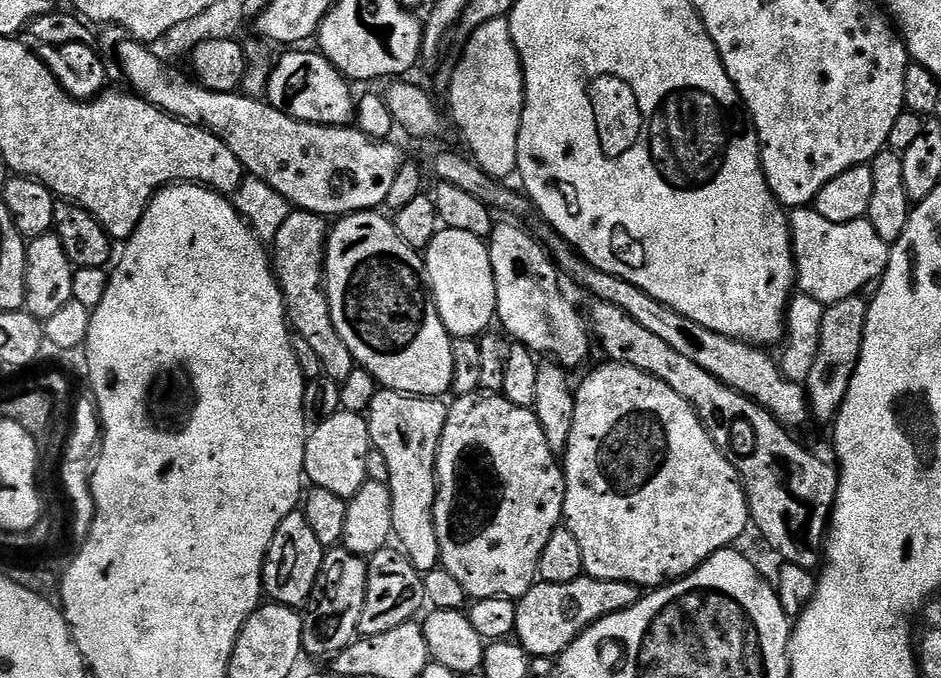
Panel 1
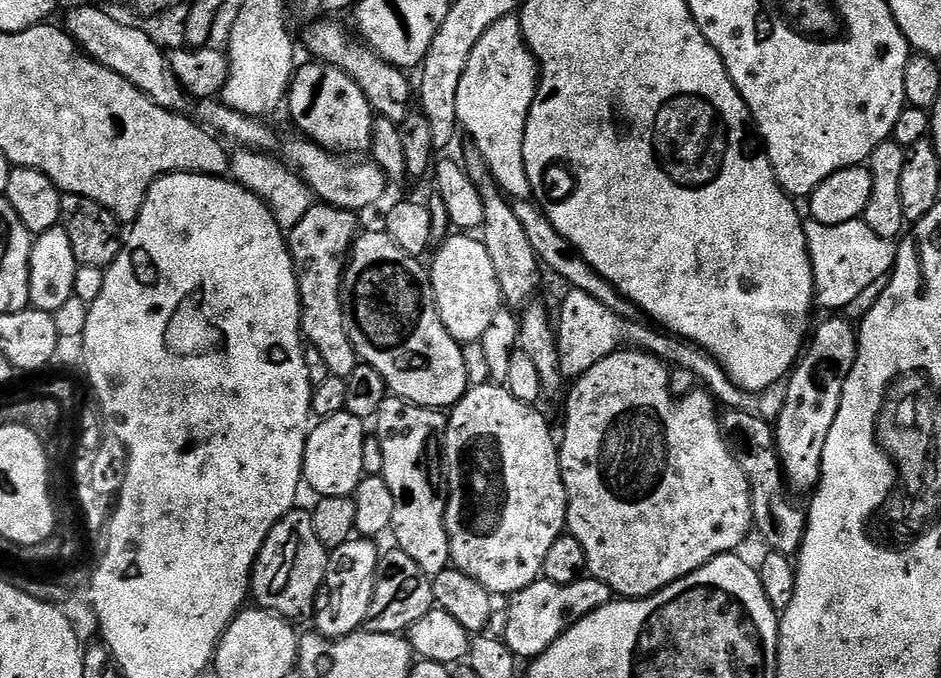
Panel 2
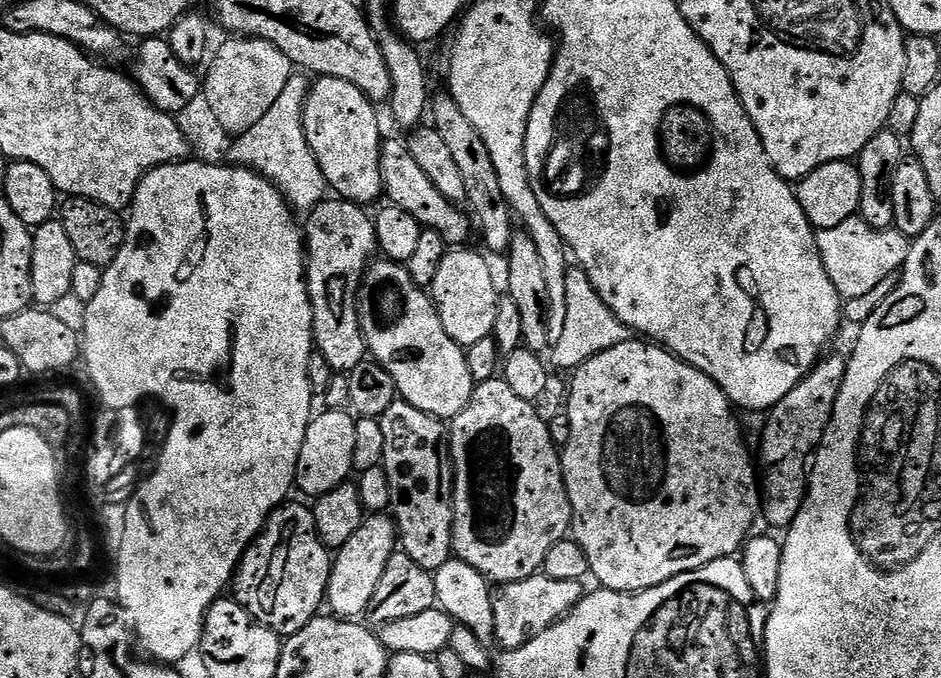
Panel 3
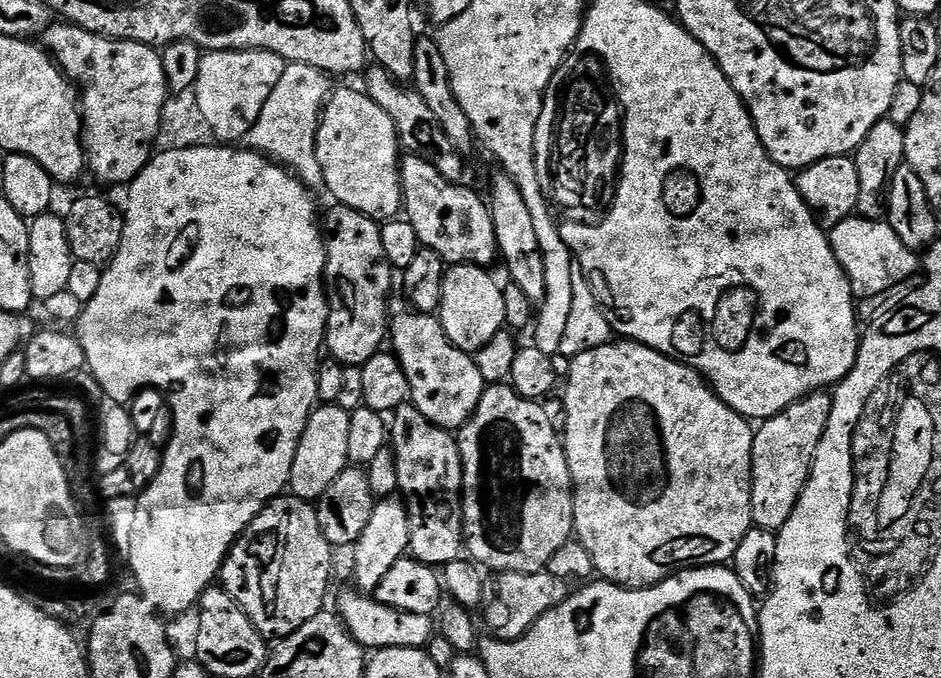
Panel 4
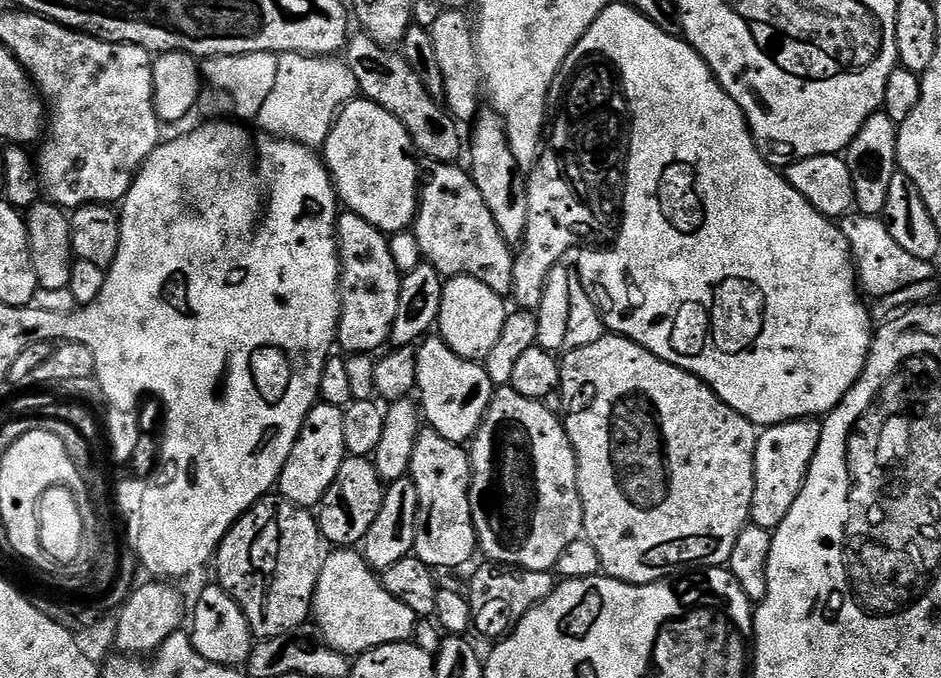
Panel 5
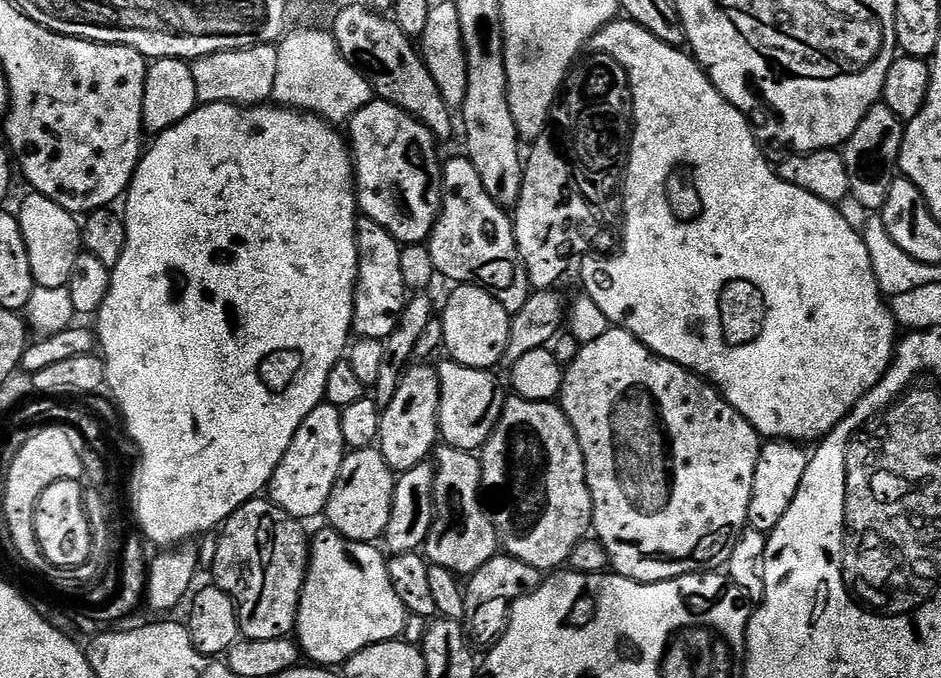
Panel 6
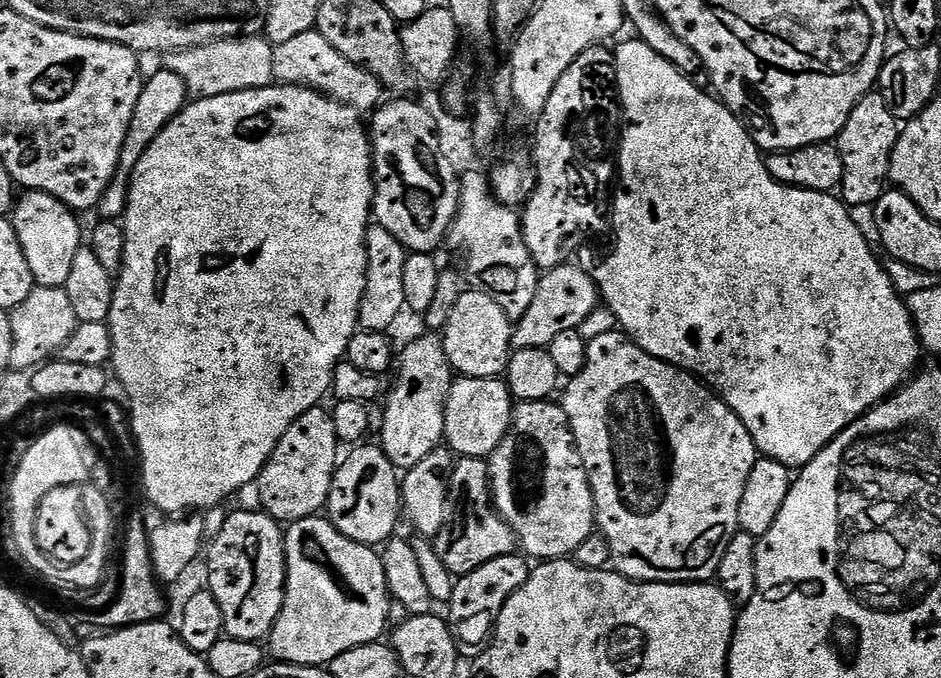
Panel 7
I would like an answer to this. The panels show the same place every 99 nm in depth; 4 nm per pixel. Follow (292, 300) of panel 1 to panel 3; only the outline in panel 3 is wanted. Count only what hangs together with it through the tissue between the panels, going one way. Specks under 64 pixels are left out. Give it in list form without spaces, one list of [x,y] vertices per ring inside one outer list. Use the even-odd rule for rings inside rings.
[[[325,198],[316,208],[307,213],[306,220],[308,225],[303,225],[304,243],[306,245],[306,275],[308,278],[308,297],[312,303],[312,313],[314,314],[314,330],[312,338],[314,341],[315,351],[321,352],[326,358],[326,362],[330,362],[333,373],[347,374],[354,370],[354,366],[358,366],[369,355],[368,343],[364,341],[364,335],[360,329],[360,315],[356,312],[356,302],[360,291],[360,282],[364,279],[364,273],[367,272],[369,264],[373,263],[374,257],[377,255],[376,247],[376,222],[371,215],[367,216],[365,209],[359,204],[353,204],[351,200],[342,200],[339,198]]]

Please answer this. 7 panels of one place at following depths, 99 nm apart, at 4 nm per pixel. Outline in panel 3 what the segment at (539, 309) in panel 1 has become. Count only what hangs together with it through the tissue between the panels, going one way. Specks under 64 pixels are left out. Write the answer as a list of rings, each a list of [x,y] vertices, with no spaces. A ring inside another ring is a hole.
[[[441,90],[437,96],[435,93],[431,97],[430,124],[446,142],[450,155],[454,157],[454,163],[458,165],[458,171],[462,173],[466,185],[466,204],[478,225],[478,232],[484,235],[485,246],[492,252],[507,253],[514,235],[514,229],[512,229],[514,213],[502,194],[502,186],[498,182],[498,174],[494,170],[490,150],[486,150],[486,142],[482,142],[482,134],[474,130],[470,118],[462,114],[458,102],[454,102],[451,92],[447,90]]]

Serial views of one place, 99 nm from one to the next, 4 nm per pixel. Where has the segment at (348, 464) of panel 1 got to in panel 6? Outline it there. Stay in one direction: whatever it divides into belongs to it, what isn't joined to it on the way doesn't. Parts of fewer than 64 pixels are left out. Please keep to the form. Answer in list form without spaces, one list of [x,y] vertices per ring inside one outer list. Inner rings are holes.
[[[322,402],[298,426],[282,462],[278,462],[278,470],[274,470],[272,480],[266,492],[272,503],[286,514],[301,522],[308,522],[311,516],[325,511],[328,499],[334,490],[334,482],[338,478],[338,470],[342,470],[342,462],[346,455],[346,445],[342,438],[342,418],[340,409],[333,404]]]

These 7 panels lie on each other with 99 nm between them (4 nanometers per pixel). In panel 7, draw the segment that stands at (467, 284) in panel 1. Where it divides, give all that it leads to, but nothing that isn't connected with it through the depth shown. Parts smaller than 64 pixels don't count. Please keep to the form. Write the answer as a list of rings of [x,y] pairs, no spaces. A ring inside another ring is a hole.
[[[466,290],[454,302],[454,310],[450,310],[450,318],[442,333],[446,358],[450,362],[453,373],[470,378],[490,378],[495,380],[505,375],[508,357],[512,355],[513,321],[486,294],[475,290]]]

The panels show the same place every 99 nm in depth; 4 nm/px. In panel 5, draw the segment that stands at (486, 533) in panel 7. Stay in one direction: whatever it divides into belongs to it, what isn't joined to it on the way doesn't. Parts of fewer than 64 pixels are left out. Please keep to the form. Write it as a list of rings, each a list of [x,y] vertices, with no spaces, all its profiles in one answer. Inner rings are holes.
[[[427,426],[421,427],[414,442],[408,476],[418,490],[418,518],[414,555],[427,568],[460,568],[472,555],[477,555],[476,527],[470,510],[472,457],[467,447],[442,438]]]

